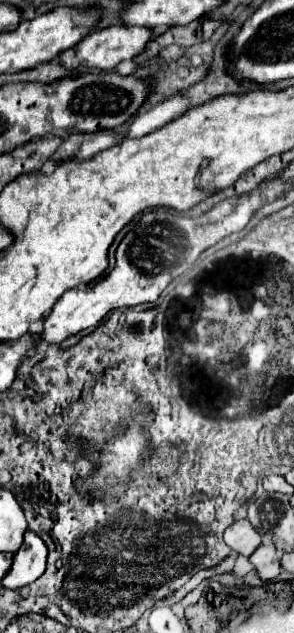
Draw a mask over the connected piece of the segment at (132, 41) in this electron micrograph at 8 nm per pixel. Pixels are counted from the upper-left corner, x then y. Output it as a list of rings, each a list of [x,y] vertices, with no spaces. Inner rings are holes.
[[[110,26],[110,28],[104,28],[104,30],[98,30],[98,32],[92,32],[88,36],[84,36],[74,48],[62,52],[60,54],[60,64],[64,68],[74,68],[74,56],[78,56],[80,64],[86,66],[86,68],[94,68],[94,70],[100,70],[100,72],[112,72],[122,60],[136,58],[144,50],[150,36],[152,36],[152,32],[148,28]]]

